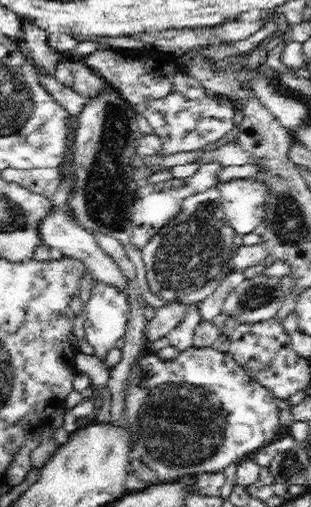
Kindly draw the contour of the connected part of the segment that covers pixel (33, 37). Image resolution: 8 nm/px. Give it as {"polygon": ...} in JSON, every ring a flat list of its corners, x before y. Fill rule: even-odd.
{"polygon":[[19,16,18,18,22,20,21,25,24,29,23,33,27,44,27,49,29,49,30,55,32,56,35,65,43,68,43,70,45,70,48,75,56,74,58,64,66,62,66,60,70,57,68,57,66,54,62,54,59,51,56,51,55,49,52,49,50,43,48,42,48,33,46,31,43,31,43,29,41,28,35,27,35,25,33,24,29,24,29,21,25,21]]}

